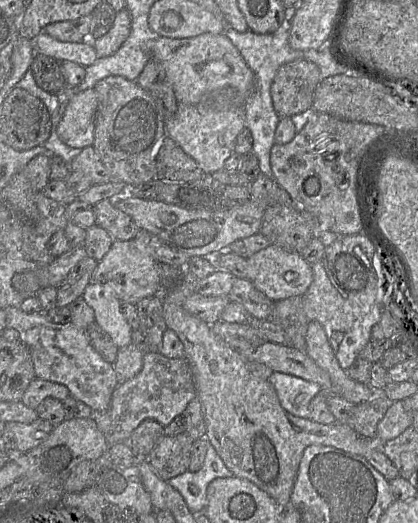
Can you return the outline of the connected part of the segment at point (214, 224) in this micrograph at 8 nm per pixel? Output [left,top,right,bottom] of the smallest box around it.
[110,173,276,257]

